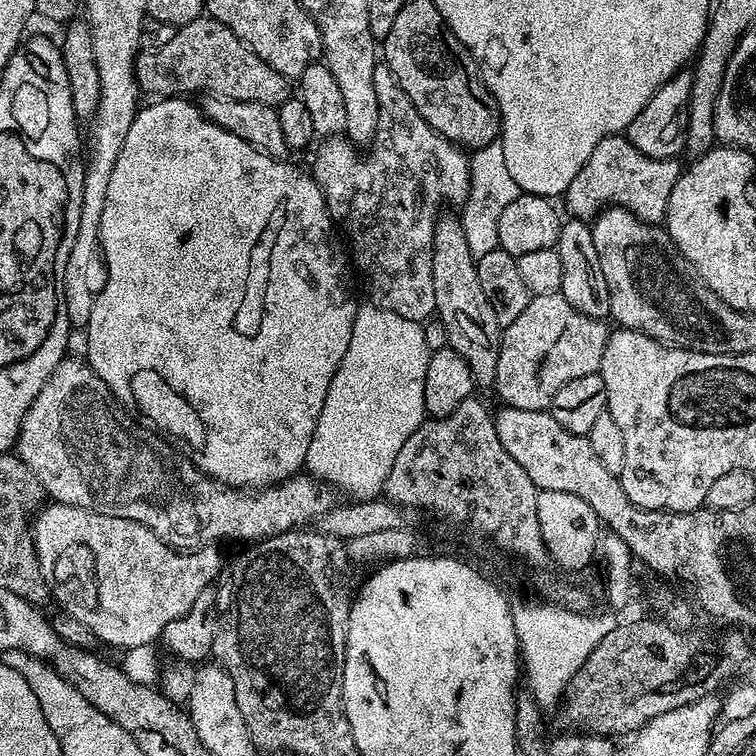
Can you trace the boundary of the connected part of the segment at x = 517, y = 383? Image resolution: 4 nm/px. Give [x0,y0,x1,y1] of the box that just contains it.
[494,292,610,412]

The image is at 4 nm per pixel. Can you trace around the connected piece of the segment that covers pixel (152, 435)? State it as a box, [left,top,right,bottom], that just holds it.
[15,358,334,550]

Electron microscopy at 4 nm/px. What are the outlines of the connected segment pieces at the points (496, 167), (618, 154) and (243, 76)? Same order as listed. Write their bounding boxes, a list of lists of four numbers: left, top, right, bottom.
[[458,138,522,257],[562,134,682,224],[136,14,290,109]]

